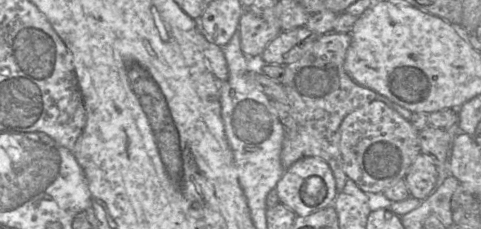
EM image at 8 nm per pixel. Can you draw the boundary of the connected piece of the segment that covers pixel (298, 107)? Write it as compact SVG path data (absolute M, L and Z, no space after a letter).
M330 32L319 35L300 59L284 66L285 76L281 82L297 123L296 129L286 130L281 151L283 168L288 169L303 157L320 157L329 165L338 193L348 180L339 147L340 125L349 113L377 100L377 92L356 83L344 69L350 42L349 33Z

